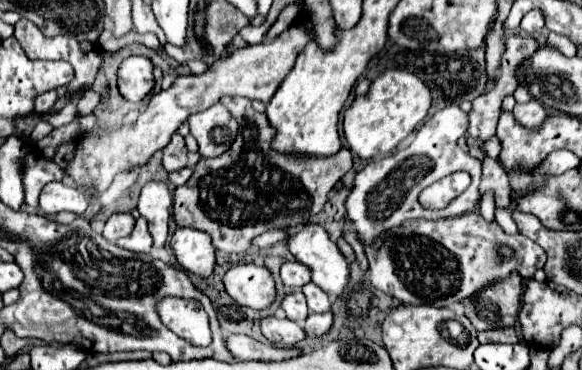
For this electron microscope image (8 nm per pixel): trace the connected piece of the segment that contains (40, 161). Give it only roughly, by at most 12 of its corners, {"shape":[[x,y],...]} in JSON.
{"shape":[[33,151],[25,163],[25,203],[37,207],[41,189],[61,181],[58,165]]}

